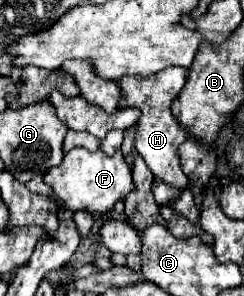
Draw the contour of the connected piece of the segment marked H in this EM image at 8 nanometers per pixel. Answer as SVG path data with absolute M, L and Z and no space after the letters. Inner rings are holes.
M166 68L154 76L124 76L120 80L122 88L122 98L120 98L120 108L126 106L136 106L142 110L142 116L138 120L136 128L136 138L134 138L134 148L136 152L146 160L146 166L152 170L152 174L160 180L164 180L168 186L174 186L178 190L188 188L186 174L180 168L178 160L178 146L188 138L188 130L180 126L180 122L174 118L170 106L172 100L180 94L186 82L186 68Z

